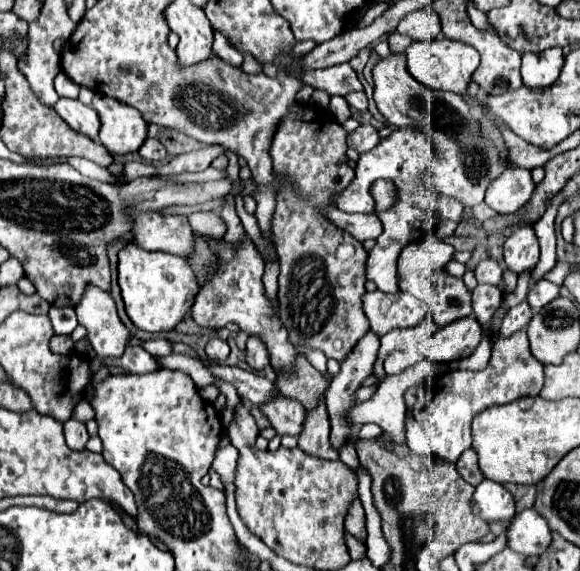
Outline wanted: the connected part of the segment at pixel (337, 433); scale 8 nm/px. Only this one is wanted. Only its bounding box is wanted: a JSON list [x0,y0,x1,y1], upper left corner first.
[326,330,378,448]

